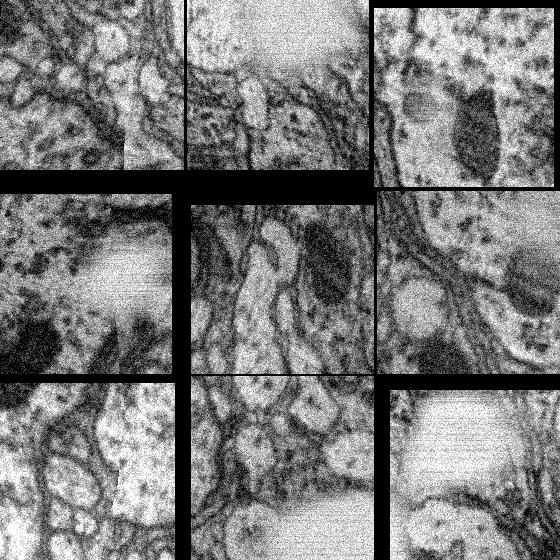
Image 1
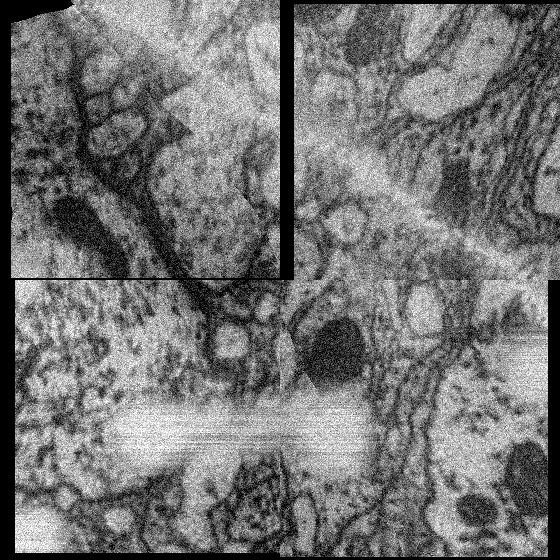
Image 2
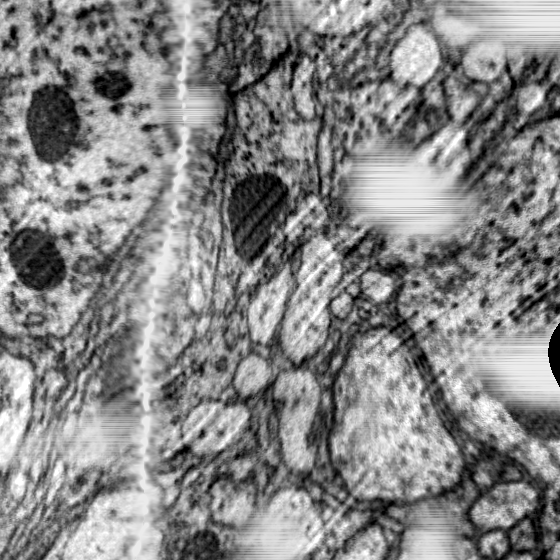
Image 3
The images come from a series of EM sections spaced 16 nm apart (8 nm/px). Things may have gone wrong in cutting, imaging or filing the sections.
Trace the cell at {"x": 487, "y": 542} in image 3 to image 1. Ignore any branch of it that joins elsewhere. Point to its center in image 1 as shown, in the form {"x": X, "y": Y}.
{"x": 82, "y": 525}

